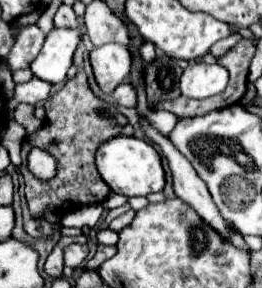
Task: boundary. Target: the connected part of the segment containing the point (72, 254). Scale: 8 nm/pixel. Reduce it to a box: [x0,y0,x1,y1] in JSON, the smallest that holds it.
[63,244,89,268]

